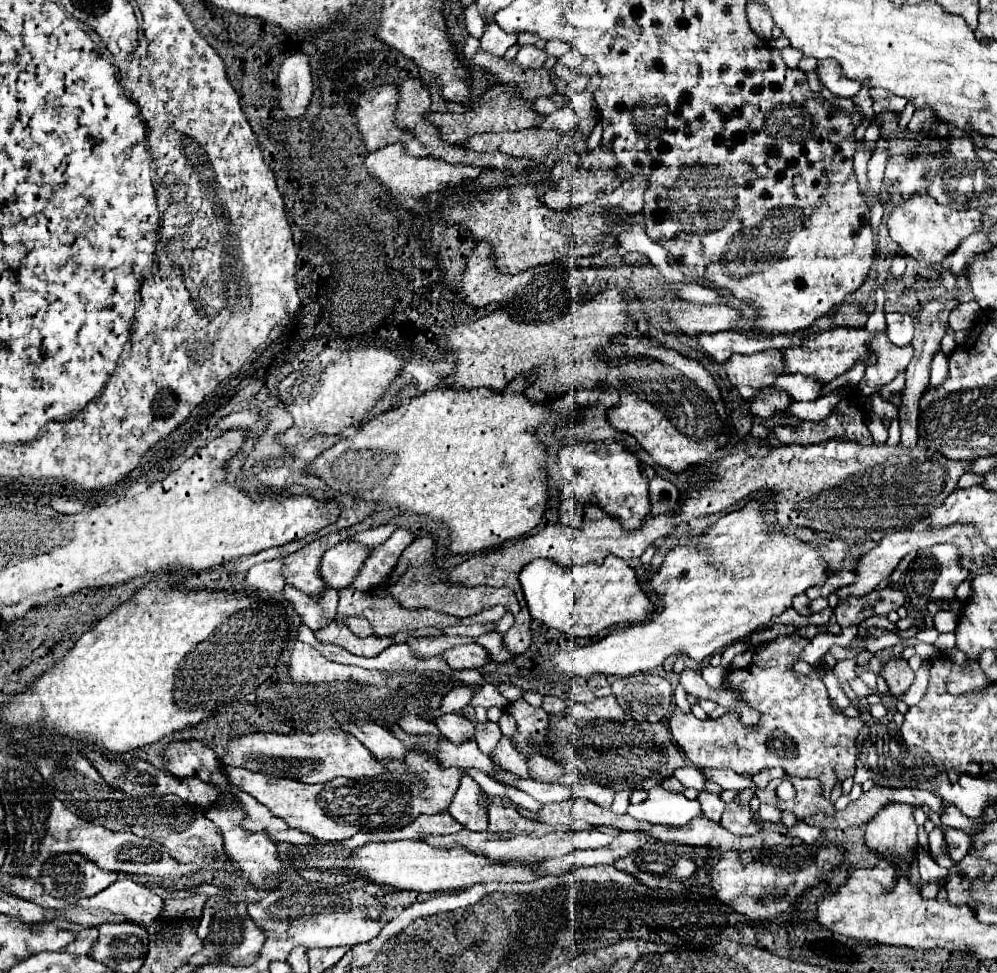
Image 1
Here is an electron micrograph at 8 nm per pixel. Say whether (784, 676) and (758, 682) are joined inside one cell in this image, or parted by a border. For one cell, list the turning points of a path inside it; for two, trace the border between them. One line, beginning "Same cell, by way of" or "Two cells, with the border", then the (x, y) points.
Same cell, by way of (771, 675)

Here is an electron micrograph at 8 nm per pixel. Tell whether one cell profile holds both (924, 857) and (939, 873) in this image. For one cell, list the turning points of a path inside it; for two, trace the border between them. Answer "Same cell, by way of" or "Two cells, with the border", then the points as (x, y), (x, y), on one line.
Same cell, by way of (930, 867)

